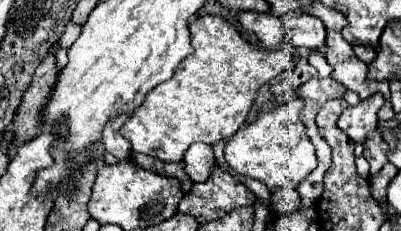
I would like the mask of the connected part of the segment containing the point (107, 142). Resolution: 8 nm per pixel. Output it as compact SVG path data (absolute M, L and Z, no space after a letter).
M117 115L115 119L107 121L105 129L103 129L103 145L109 153L113 153L119 161L129 161L129 153L131 153L131 145L127 143L127 139L119 133L121 125L127 121L129 115Z

